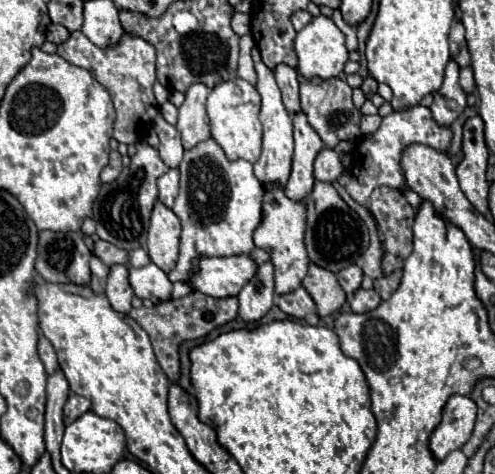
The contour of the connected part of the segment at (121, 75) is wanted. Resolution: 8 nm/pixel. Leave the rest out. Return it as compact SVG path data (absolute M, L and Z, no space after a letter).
M72 31L68 41L58 45L58 55L76 67L88 69L94 79L108 89L116 107L114 137L120 143L130 145L146 137L154 117L158 115L158 103L152 93L152 85L156 81L156 49L152 43L140 39L138 35L134 37L130 33L124 33L116 45L100 49L82 31Z

